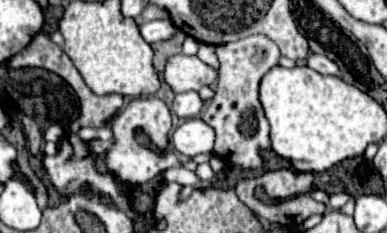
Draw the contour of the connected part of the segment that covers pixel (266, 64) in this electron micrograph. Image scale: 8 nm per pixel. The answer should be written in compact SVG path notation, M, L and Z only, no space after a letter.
M253 34L239 42L217 46L219 80L215 96L209 100L201 120L215 128L217 140L213 154L227 164L239 168L261 168L259 150L269 150L269 124L257 98L259 80L279 62L279 48L265 34Z

